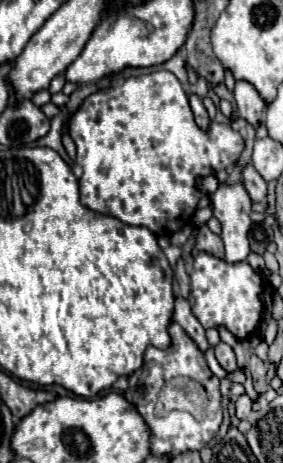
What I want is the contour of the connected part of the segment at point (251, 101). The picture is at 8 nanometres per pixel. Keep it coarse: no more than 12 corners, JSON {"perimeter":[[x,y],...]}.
{"perimeter":[[246,80],[234,88],[238,114],[256,126],[264,106],[262,96]]}

